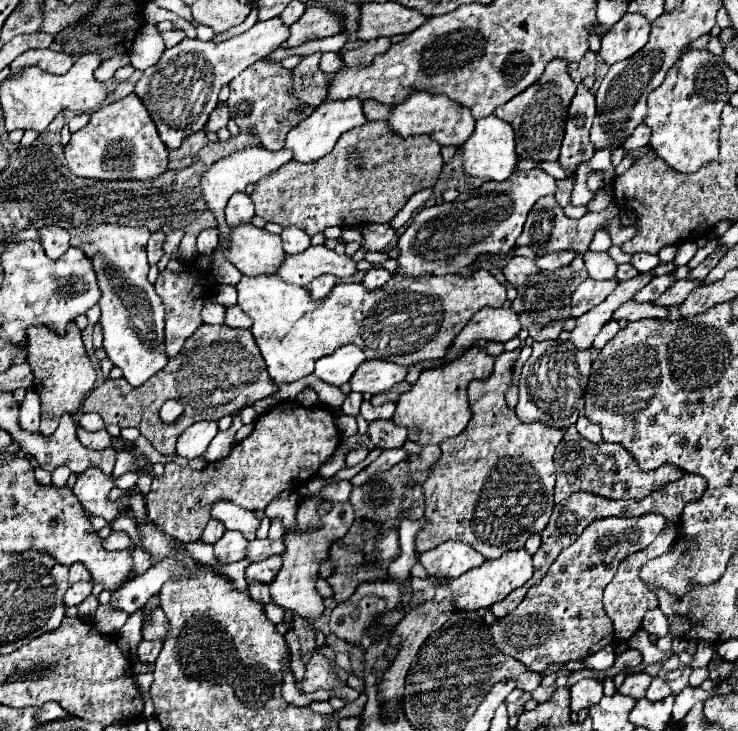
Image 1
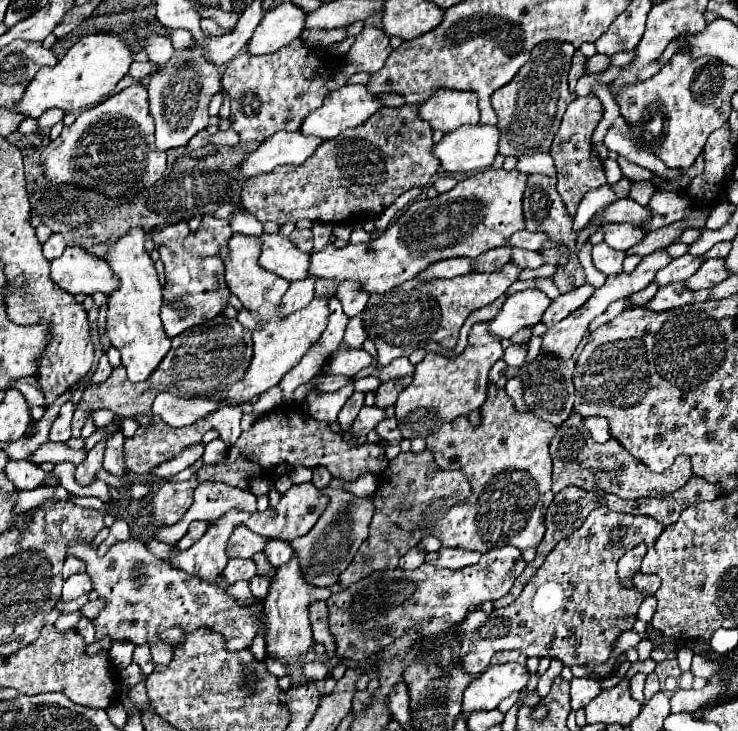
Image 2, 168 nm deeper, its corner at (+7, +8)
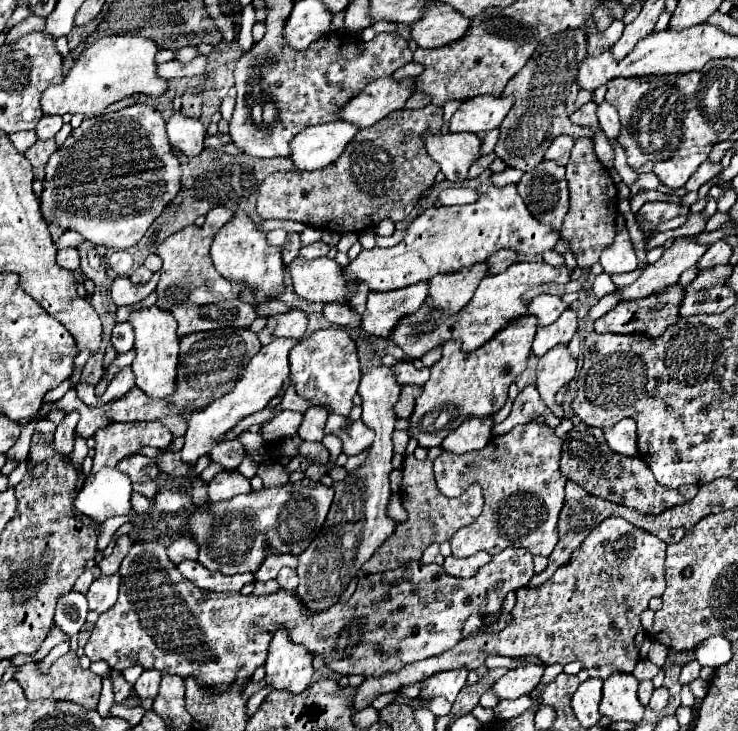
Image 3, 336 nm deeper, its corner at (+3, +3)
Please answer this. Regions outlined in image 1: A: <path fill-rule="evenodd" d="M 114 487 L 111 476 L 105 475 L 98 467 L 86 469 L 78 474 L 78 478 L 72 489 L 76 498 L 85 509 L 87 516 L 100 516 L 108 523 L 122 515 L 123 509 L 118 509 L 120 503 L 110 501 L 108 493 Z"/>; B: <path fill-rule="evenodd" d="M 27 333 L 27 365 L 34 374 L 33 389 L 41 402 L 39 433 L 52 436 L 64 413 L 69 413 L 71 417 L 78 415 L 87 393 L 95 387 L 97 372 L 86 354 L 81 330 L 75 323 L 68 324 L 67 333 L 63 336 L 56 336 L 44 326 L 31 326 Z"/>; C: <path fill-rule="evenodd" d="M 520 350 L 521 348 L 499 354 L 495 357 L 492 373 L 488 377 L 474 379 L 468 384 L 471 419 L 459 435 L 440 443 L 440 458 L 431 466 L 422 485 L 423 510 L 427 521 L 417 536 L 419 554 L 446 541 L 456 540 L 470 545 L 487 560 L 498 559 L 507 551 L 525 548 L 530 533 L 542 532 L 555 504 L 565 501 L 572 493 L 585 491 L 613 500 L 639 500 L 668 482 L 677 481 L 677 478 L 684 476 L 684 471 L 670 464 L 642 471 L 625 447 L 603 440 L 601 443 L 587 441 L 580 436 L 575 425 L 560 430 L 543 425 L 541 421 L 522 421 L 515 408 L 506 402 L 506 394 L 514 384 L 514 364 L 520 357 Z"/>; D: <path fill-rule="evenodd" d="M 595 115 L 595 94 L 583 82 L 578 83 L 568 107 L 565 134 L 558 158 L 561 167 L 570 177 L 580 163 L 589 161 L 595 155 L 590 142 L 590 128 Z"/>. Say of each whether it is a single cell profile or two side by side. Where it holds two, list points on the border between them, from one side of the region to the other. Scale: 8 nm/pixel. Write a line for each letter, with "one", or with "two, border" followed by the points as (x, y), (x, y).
A: one
B: one
C: two, border (565, 430), (552, 455), (555, 473), (553, 492), (553, 501), (555, 503)
D: one

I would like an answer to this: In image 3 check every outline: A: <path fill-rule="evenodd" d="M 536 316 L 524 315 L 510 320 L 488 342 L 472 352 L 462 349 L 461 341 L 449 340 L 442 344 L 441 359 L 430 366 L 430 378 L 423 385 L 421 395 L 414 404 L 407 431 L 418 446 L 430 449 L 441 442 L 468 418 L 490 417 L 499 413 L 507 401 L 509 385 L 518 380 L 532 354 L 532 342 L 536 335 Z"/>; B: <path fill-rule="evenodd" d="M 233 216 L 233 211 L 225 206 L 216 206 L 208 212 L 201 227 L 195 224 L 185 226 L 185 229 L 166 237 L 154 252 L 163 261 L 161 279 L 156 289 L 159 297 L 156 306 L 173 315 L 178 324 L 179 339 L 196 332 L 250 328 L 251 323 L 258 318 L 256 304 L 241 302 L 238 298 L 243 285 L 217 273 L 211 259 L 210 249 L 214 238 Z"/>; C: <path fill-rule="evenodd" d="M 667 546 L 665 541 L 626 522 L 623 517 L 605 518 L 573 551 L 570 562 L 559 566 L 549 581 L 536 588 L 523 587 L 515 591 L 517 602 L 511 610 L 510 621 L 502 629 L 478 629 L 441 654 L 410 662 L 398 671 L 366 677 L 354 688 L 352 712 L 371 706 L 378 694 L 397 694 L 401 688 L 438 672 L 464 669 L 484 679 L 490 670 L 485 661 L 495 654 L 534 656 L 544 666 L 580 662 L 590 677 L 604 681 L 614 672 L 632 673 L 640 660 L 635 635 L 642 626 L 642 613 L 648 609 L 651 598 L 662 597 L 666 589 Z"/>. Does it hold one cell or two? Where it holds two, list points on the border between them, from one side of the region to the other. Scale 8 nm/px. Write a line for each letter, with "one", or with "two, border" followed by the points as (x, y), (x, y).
A: one
B: one
C: one

